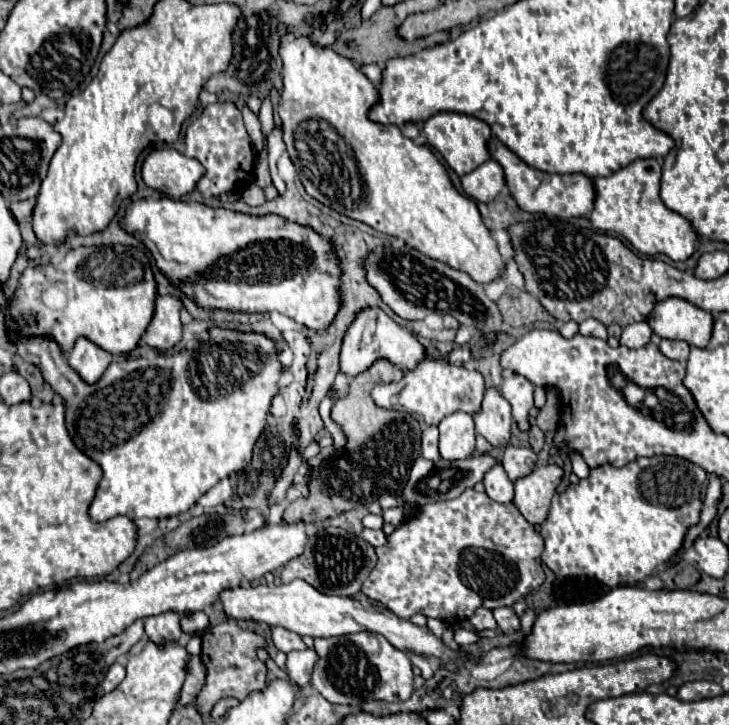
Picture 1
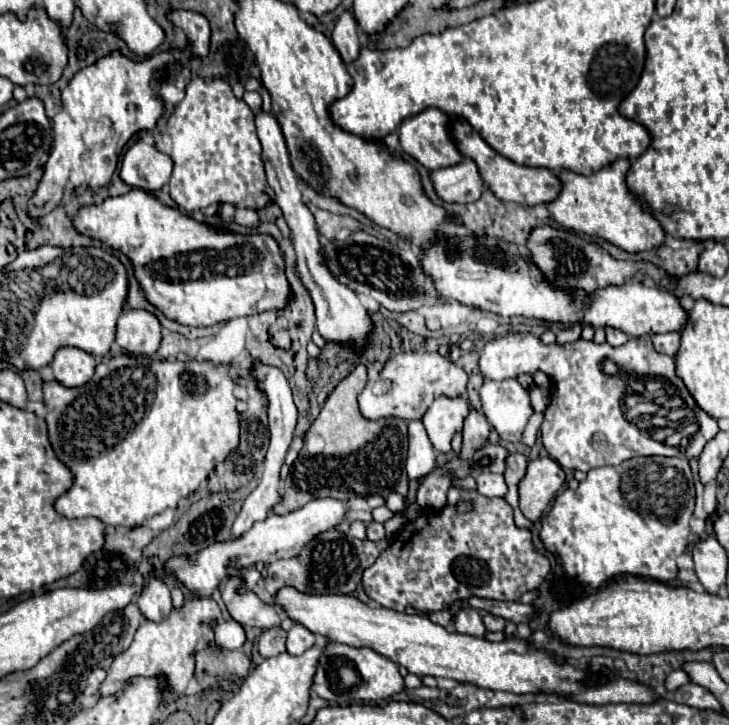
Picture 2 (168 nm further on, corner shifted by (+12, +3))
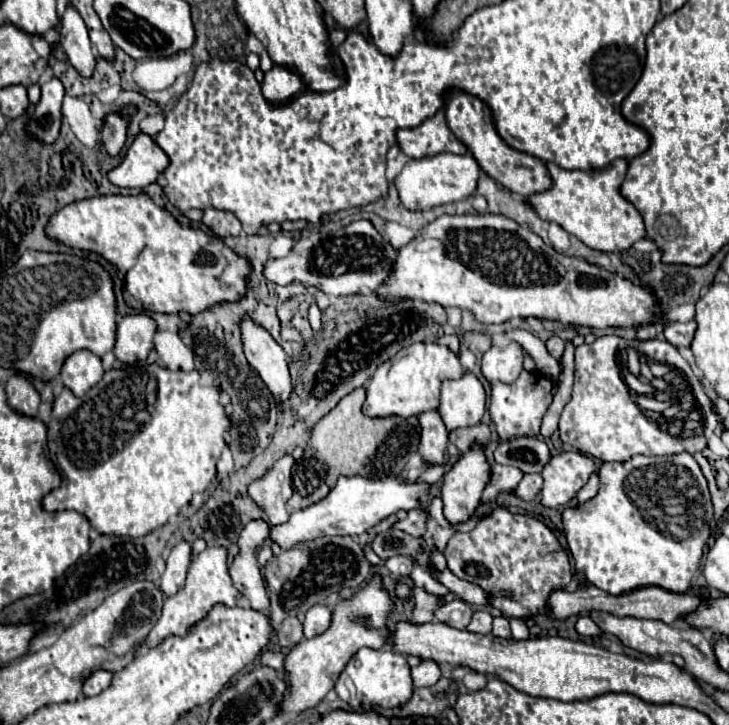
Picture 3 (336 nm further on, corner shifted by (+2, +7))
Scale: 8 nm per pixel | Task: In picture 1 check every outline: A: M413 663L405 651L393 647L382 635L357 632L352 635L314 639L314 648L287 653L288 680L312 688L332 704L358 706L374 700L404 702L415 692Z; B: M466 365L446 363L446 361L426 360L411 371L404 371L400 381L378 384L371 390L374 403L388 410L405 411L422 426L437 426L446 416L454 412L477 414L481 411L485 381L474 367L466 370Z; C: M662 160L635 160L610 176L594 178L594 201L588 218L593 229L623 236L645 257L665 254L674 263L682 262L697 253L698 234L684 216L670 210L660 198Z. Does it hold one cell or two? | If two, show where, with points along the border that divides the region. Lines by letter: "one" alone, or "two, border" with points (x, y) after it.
A: two, border (313, 648), (316, 659), (310, 675), (310, 686)
B: one
C: one

